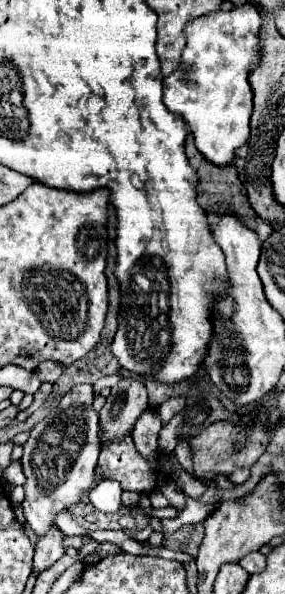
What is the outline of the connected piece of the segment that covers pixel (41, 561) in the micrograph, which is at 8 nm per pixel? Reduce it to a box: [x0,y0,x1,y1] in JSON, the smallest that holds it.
[33,526,65,574]

